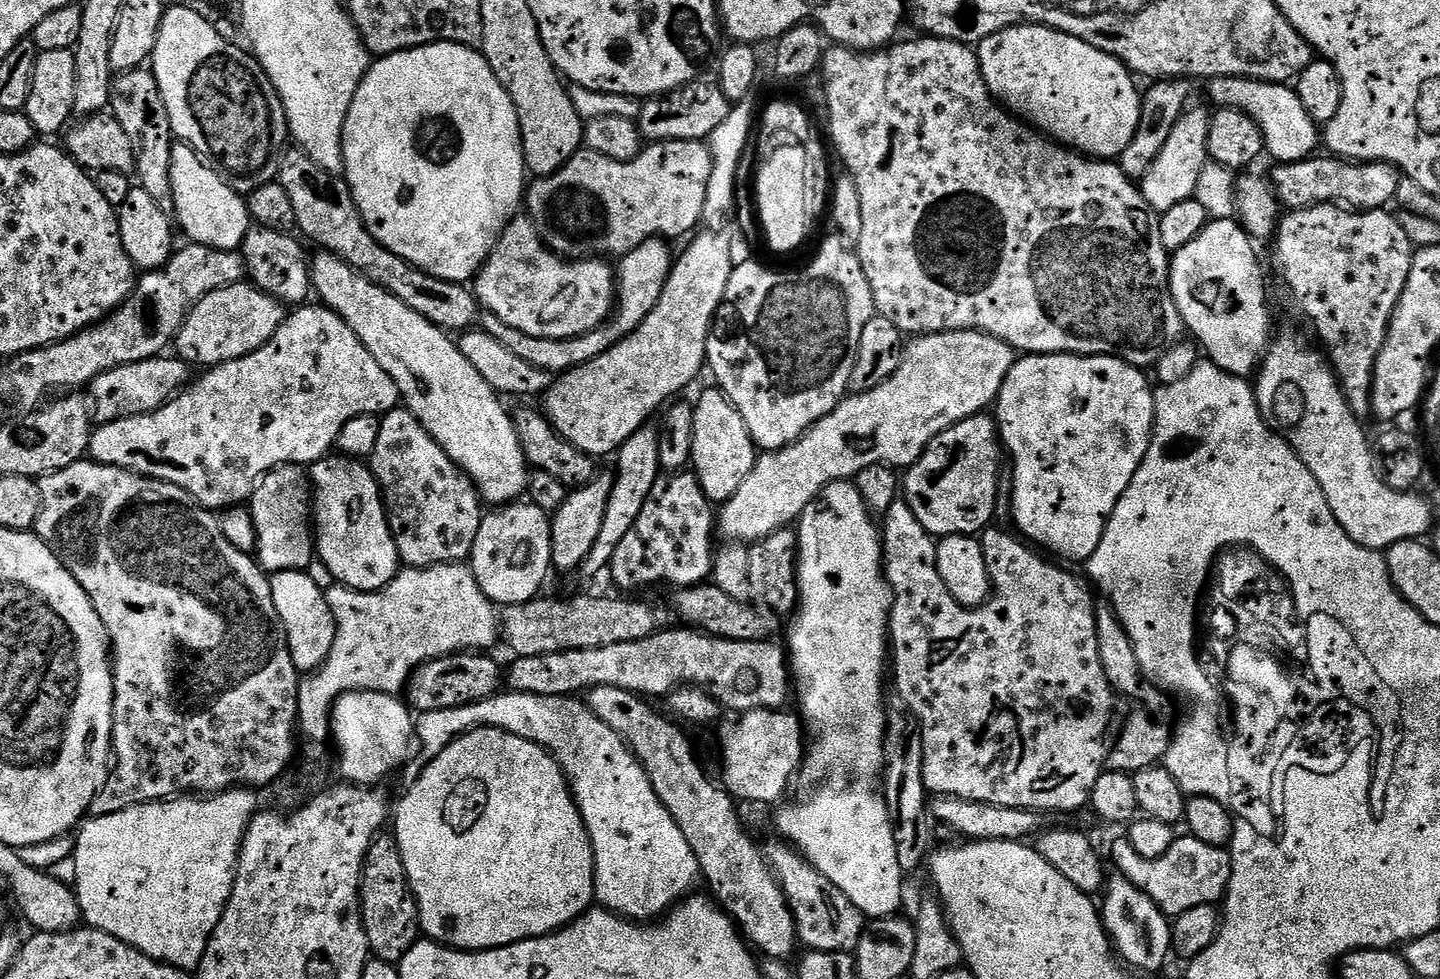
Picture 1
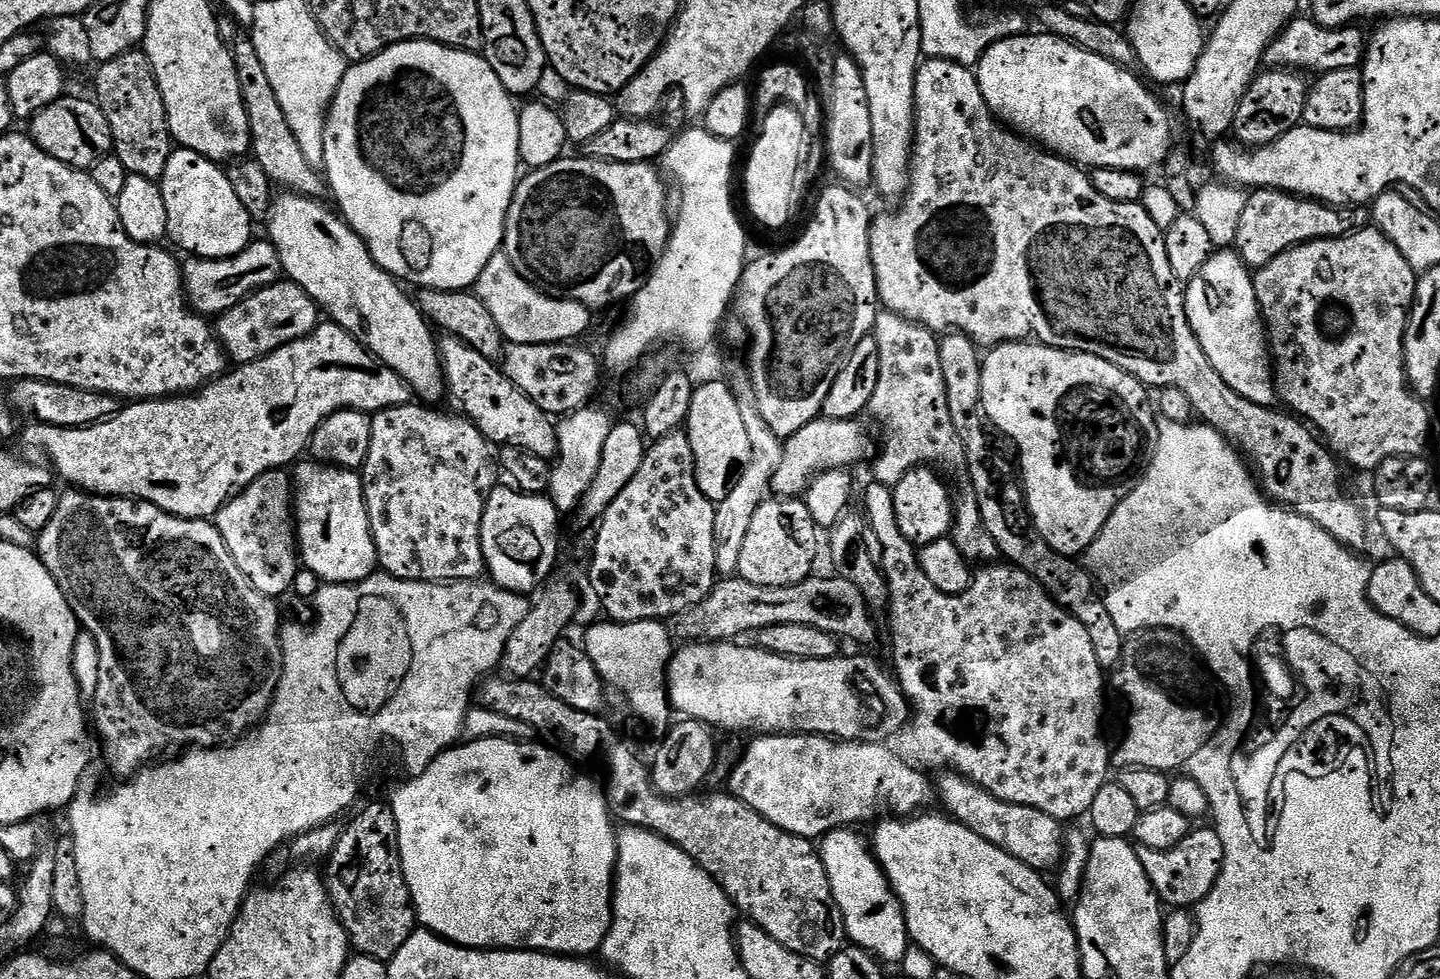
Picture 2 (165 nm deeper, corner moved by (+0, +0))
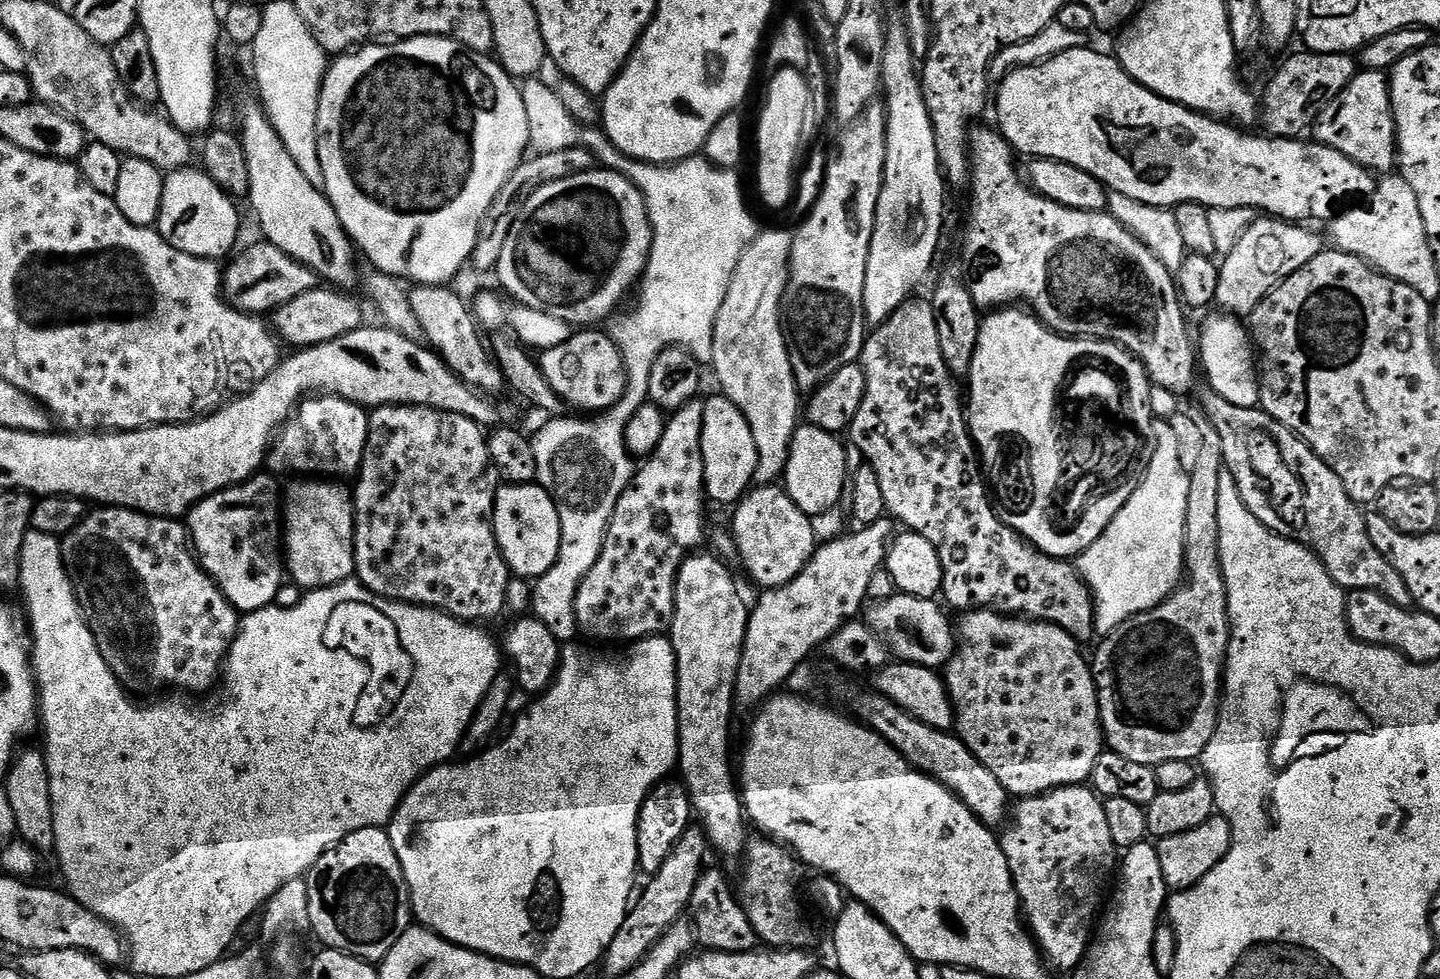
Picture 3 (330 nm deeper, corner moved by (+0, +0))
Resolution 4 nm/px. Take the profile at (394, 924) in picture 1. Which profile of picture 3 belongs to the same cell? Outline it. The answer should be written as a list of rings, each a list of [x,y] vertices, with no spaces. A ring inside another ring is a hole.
[[[384,828],[354,830],[354,834],[342,838],[342,842],[322,853],[318,862],[314,862],[314,866],[306,873],[306,879],[312,924],[310,932],[321,940],[324,948],[345,952],[359,960],[379,962],[386,958],[386,954],[390,954],[390,950],[394,950],[394,942],[398,942],[398,938],[402,938],[404,931],[413,923],[408,883],[398,862],[398,854],[394,854],[394,846]]]

